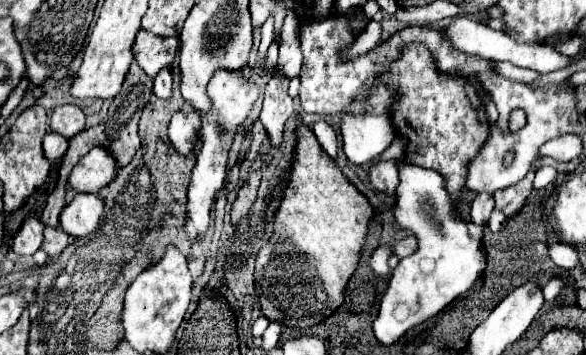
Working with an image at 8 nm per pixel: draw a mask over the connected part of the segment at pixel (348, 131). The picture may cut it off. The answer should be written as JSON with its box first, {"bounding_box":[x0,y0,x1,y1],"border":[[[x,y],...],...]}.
{"bounding_box":[341,113,393,165],"border":[[[341,113],[343,151],[353,165],[363,165],[381,155],[393,141],[393,123],[389,115]]]}

